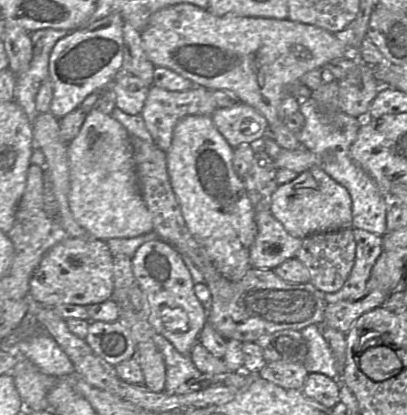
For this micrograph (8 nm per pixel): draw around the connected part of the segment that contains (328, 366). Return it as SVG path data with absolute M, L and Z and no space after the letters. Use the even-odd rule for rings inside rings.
M309 325L300 332L308 345L308 353L303 363L308 372L322 373L330 378L339 379L341 372L338 362L318 325Z

